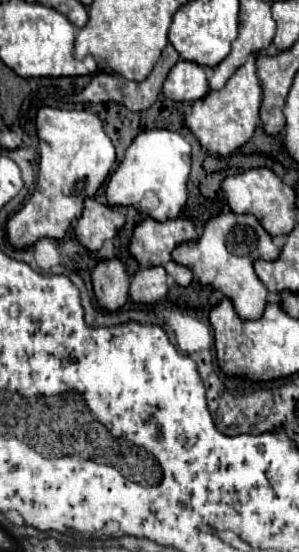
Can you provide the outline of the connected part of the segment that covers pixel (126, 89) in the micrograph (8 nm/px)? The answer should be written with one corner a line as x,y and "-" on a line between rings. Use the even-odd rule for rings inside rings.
167,44
165,50
163,50
163,54
161,54
161,58
159,58
159,62
155,64
153,72
149,74
149,78
145,82
129,82
129,80
123,80
117,74
97,74
97,76
93,76
91,84
87,88
83,88
83,92
77,94
77,102
75,104
89,104
89,102
91,104
105,104
105,102
117,102
117,104
125,106
131,112
149,110
155,104
155,100
157,100
157,96
161,92
161,86
163,86
169,70
175,66
175,62
179,62
179,54
177,54
177,50
171,44

